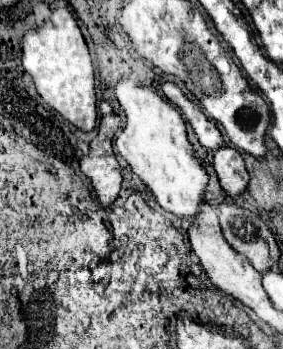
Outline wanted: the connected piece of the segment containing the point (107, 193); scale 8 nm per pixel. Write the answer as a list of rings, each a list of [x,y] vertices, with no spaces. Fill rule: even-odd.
[[[118,114],[100,118],[98,134],[90,142],[90,154],[80,158],[80,170],[90,178],[102,206],[110,206],[120,192],[120,166],[112,150],[112,138],[120,126]]]

